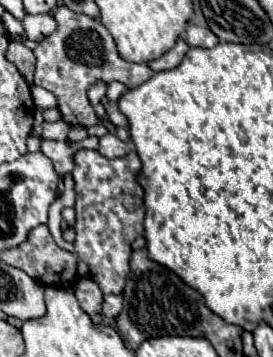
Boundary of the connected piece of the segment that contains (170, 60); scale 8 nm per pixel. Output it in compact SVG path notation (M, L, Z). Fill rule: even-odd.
M179 38L177 44L175 44L169 52L165 52L161 58L153 60L149 66L151 66L151 70L155 70L155 72L171 70L171 68L175 68L175 66L181 64L181 60L183 60L183 56L187 54L187 50L189 50L189 44L187 44L183 38Z

